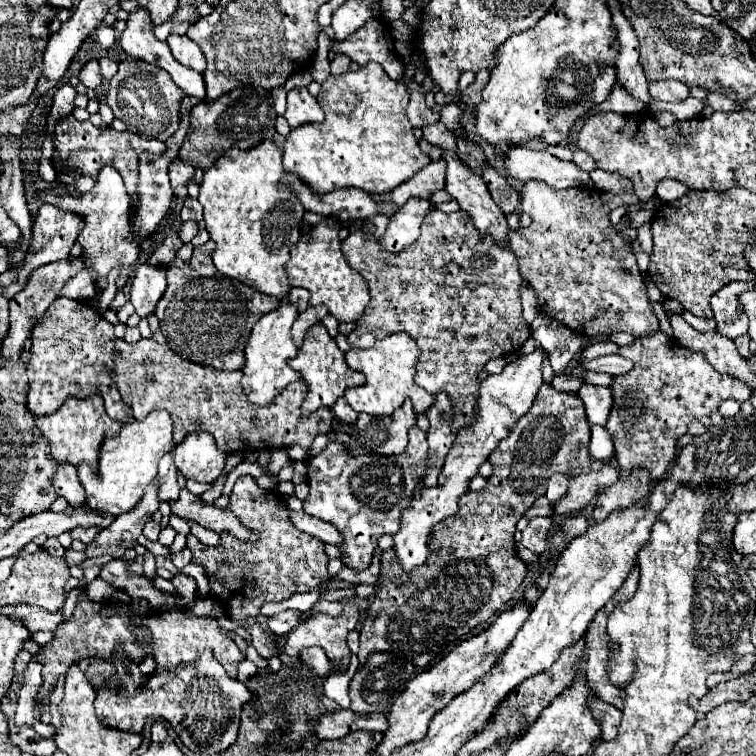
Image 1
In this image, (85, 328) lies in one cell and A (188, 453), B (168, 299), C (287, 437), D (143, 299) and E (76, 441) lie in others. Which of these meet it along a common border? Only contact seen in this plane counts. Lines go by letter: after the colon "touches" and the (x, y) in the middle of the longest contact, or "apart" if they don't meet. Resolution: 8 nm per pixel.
A: apart
B: apart
C: touches (115, 382)
D: apart
E: touches (83, 398)

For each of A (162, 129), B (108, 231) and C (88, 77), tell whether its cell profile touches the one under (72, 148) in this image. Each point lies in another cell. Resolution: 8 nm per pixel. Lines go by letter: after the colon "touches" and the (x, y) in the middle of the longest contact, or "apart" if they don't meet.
A: touches (143, 136)
B: touches (122, 178)
C: apart

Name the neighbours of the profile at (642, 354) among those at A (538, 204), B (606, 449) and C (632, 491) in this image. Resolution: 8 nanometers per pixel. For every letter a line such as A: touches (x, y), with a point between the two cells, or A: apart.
A: touches (648, 333)
B: touches (611, 439)
C: touches (639, 469)

